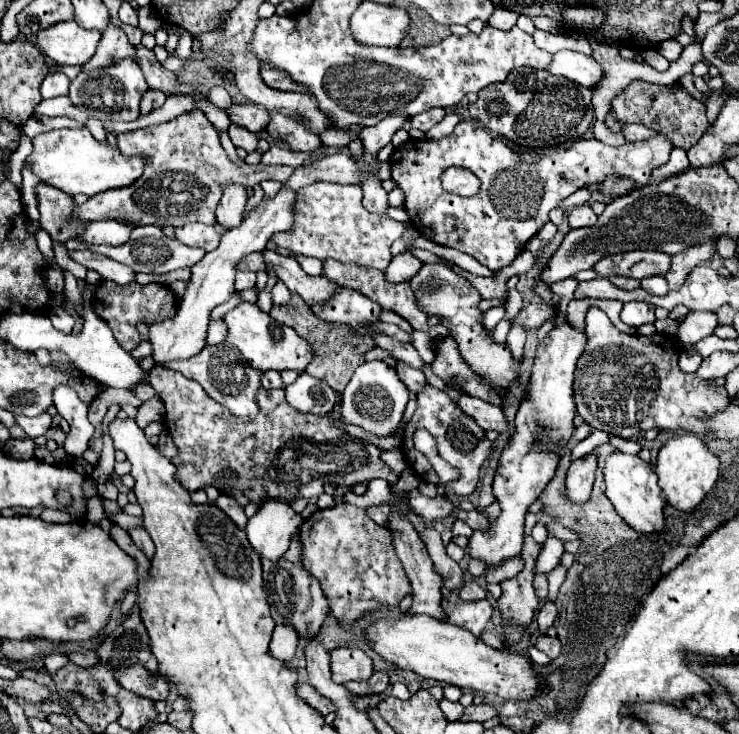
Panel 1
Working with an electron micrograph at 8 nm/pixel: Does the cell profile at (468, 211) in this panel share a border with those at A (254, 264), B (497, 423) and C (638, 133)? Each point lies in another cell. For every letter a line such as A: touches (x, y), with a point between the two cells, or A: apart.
A: apart
B: apart
C: touches (642, 139)

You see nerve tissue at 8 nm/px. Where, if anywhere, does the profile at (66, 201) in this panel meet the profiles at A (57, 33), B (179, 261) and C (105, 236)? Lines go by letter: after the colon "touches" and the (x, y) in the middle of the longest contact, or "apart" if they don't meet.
A: apart
B: touches (70, 239)
C: touches (82, 230)

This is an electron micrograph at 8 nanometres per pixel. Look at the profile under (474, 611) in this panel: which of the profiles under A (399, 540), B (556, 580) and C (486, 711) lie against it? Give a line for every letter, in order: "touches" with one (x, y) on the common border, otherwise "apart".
A: touches (442, 608)
B: apart
C: apart

